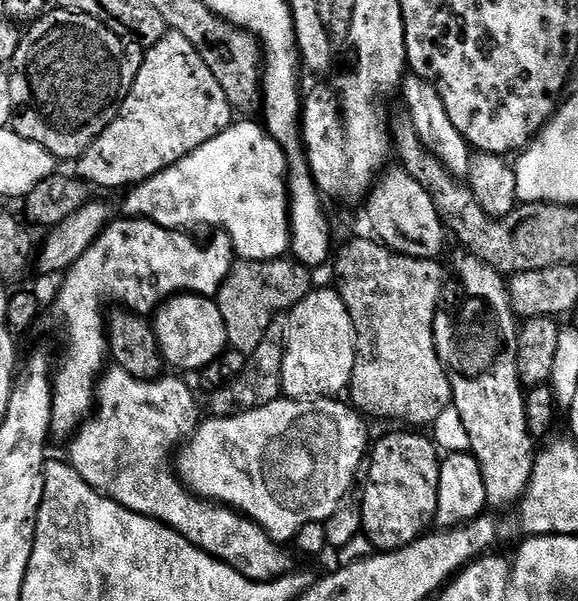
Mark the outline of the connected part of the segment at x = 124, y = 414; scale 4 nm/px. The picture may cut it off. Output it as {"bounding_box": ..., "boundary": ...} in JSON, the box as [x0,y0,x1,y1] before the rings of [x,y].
{"bounding_box":[71,367,293,582],"boundary":[[[109,367],[98,381],[92,415],[80,425],[71,441],[72,467],[91,488],[118,501],[124,508],[160,520],[167,527],[178,530],[190,542],[239,568],[252,580],[271,582],[289,575],[293,571],[292,556],[284,549],[287,547],[281,541],[274,539],[261,524],[235,507],[201,498],[189,490],[178,475],[174,467],[174,453],[200,427],[202,415],[200,416],[200,404],[196,401],[191,386],[176,376],[167,376],[143,380],[132,372],[127,372],[125,368]]]}

